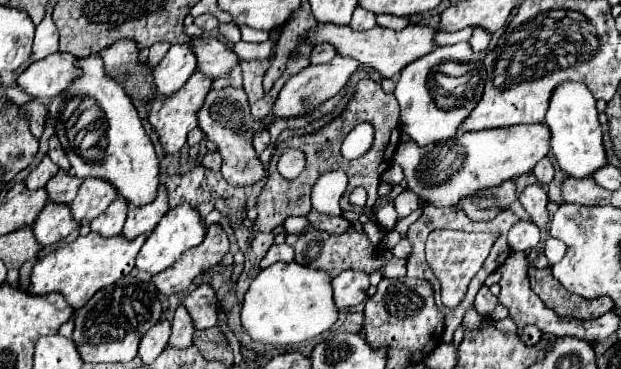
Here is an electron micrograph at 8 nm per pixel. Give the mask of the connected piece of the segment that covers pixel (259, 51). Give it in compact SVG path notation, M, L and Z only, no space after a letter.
M271 31L269 41L262 43L250 43L239 41L235 45L231 45L233 51L237 51L240 61L259 60L263 61L271 56L273 41L279 39L279 31Z

